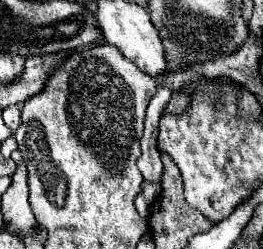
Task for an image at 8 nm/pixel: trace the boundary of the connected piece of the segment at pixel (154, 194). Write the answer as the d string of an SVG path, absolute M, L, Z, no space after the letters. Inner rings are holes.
M142 182L141 194L146 198L149 203L155 202L161 194L161 186L159 183ZM156 198L156 200L155 200Z

